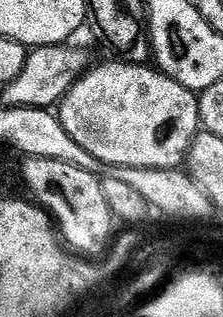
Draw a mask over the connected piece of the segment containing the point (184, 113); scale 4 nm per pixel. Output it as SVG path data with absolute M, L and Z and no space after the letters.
M111 60L107 66L96 63L90 71L80 76L58 105L59 121L75 145L86 150L100 165L116 164L153 170L182 169L188 163L192 145L201 132L196 93L190 92L173 78L164 76L154 67L119 60Z

